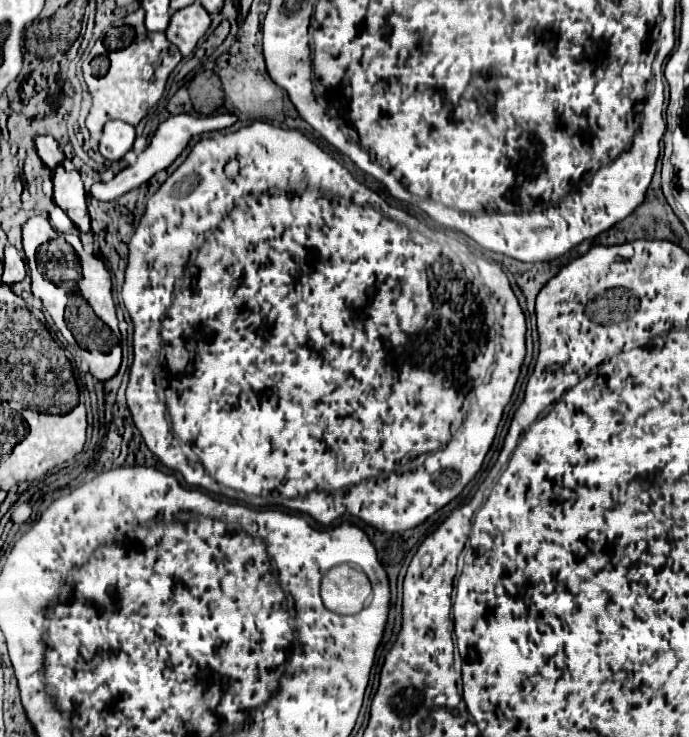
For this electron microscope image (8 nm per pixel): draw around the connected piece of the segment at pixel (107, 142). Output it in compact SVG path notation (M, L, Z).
M111 120L103 128L103 136L99 142L99 152L107 160L121 160L135 142L135 128L131 124Z

